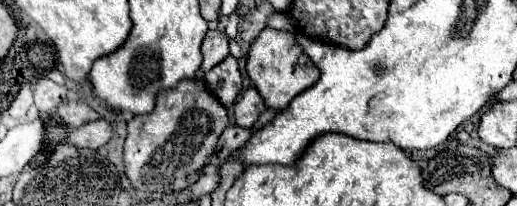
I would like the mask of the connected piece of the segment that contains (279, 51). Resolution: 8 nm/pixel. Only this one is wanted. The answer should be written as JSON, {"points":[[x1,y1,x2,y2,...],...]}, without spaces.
{"points":[[264,28,260,36,252,42,250,52,248,52,246,70,254,86,262,94,266,106,274,110,288,108,290,102,300,92,310,88,320,78,318,66,300,48,294,48,294,34,284,32,284,30,272,30,272,28]]}

